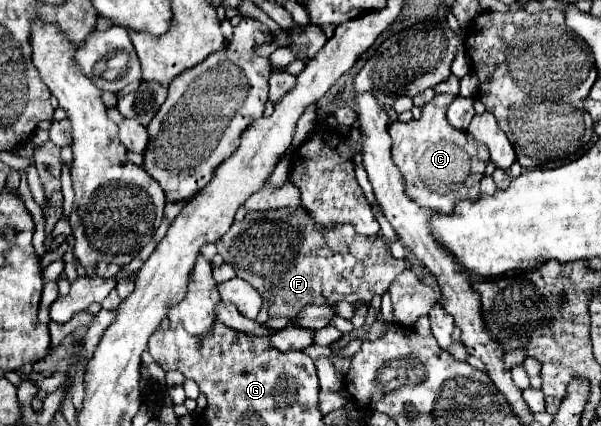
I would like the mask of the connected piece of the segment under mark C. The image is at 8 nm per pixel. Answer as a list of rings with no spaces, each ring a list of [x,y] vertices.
[[[436,95],[424,105],[420,119],[408,123],[394,121],[388,127],[392,137],[392,161],[406,181],[406,195],[422,207],[440,211],[452,211],[456,199],[474,199],[480,195],[478,183],[488,165],[488,151],[476,147],[466,131],[458,131],[446,121],[446,109],[452,99],[454,95]]]

